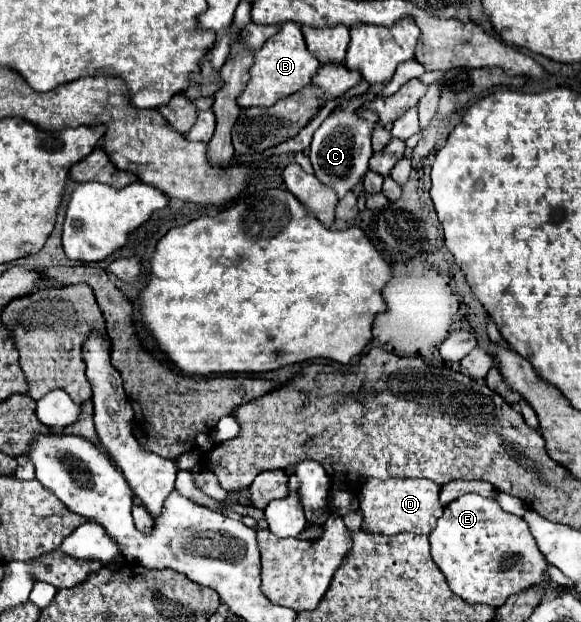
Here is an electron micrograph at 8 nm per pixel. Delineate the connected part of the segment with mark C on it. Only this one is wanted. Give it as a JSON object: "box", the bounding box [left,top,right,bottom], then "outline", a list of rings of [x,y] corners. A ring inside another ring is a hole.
{"box":[309,93,377,199],"outline":[[[367,93],[365,97],[351,101],[343,111],[333,113],[331,117],[327,117],[321,123],[321,127],[313,133],[311,153],[309,153],[313,171],[315,171],[317,179],[323,185],[331,187],[337,193],[339,199],[343,199],[345,193],[349,193],[361,181],[361,177],[369,169],[367,167],[369,157],[373,155],[373,149],[371,149],[371,131],[375,127],[377,117],[371,111],[359,111],[357,113],[357,109],[365,103],[365,99],[373,99],[373,93]]]}

